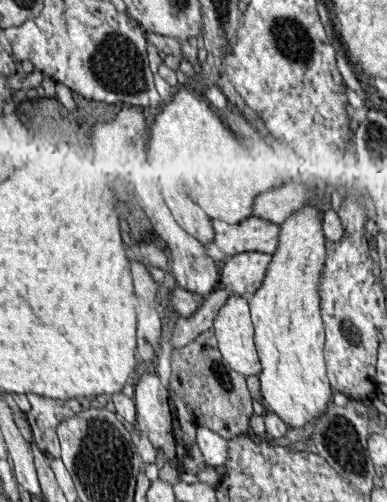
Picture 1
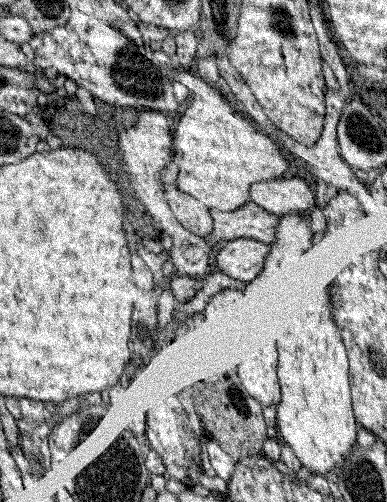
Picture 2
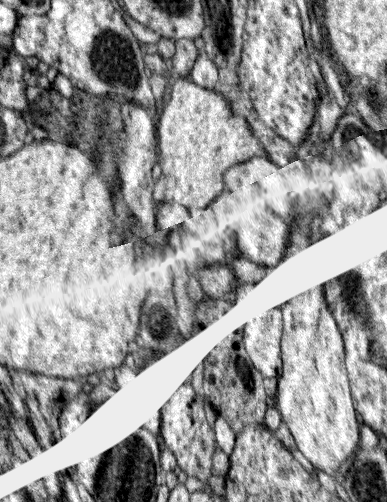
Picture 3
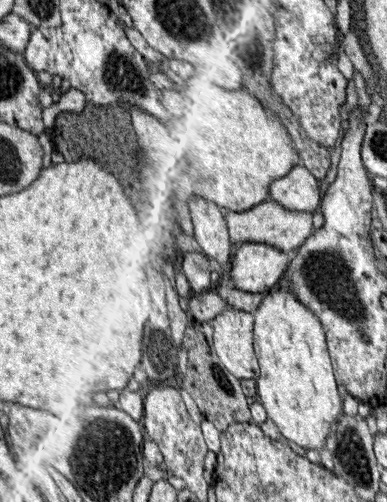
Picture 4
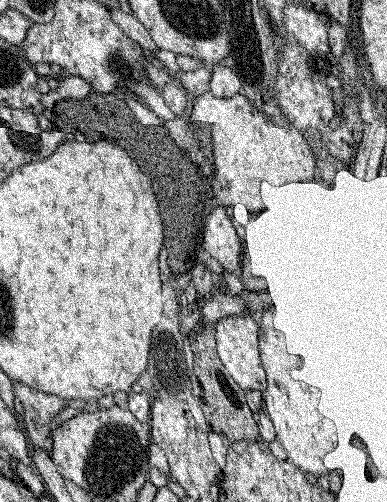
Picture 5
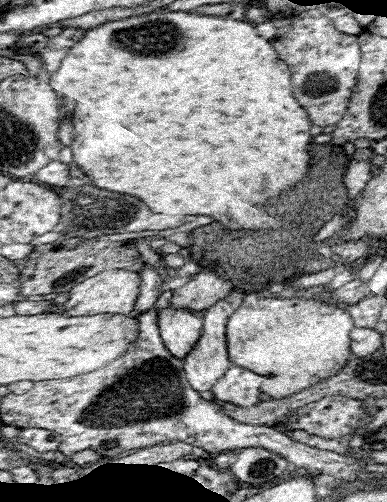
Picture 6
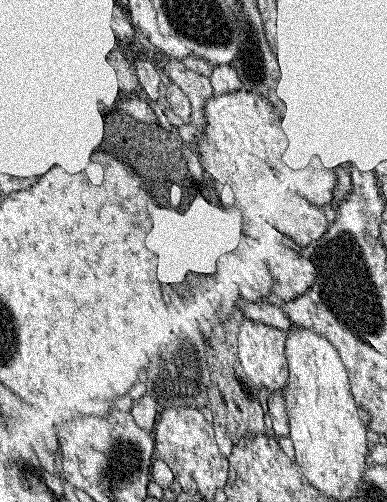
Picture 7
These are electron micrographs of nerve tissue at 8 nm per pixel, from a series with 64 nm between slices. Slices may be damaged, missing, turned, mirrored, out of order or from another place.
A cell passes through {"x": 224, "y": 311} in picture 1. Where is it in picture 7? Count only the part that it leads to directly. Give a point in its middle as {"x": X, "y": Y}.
{"x": 261, "y": 349}

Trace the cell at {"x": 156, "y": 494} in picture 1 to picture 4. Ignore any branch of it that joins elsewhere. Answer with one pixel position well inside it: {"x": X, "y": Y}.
{"x": 163, "y": 499}

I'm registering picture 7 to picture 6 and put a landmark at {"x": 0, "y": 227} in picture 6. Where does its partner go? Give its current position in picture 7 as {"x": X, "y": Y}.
{"x": 201, "y": 457}

